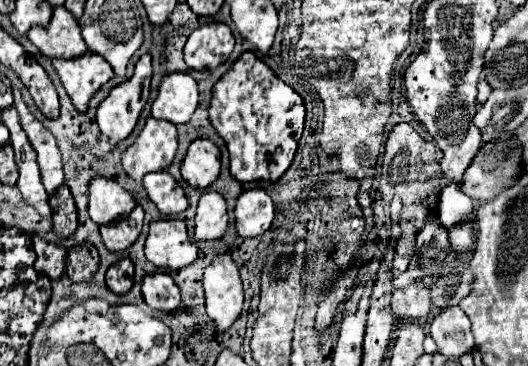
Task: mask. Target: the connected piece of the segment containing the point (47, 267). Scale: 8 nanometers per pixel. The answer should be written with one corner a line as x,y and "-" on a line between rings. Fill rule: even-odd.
33,237
33,247
37,253
35,269
45,273
51,281
57,281
65,271
65,247
51,245
49,241
43,241
43,237

